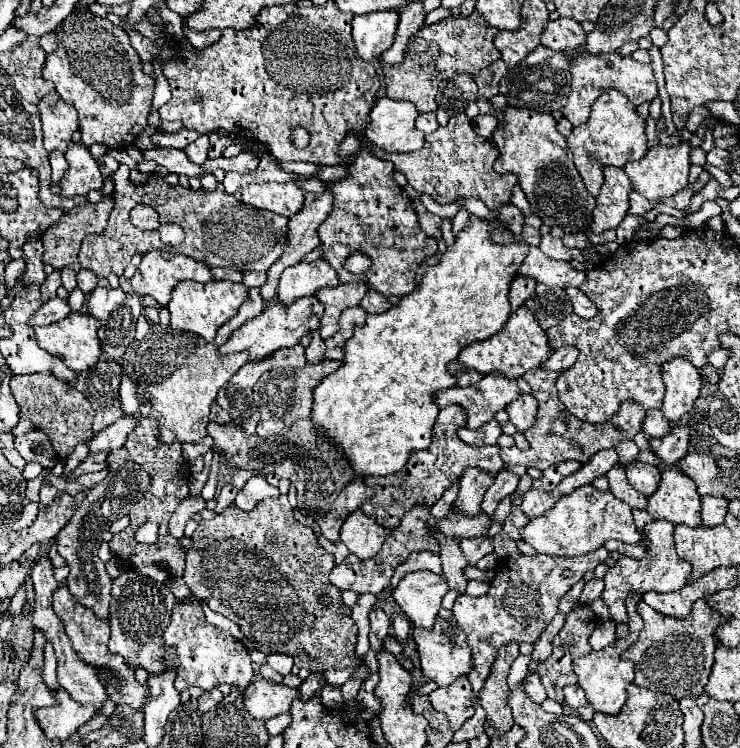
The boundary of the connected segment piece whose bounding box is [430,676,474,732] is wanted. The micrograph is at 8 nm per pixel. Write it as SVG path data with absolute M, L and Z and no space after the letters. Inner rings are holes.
M466 676L456 678L456 682L446 688L436 688L432 692L430 700L438 712L446 714L446 718L450 722L450 730L454 730L454 732L474 714L472 688L470 688L470 680Z

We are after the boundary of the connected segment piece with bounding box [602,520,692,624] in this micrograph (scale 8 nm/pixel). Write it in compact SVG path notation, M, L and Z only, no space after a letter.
M654 520L652 524L648 524L644 528L644 534L646 534L646 538L650 542L646 556L642 560L634 560L634 558L622 556L616 562L616 566L608 568L608 572L604 576L606 586L604 586L602 598L604 598L604 604L610 606L610 616L612 616L612 622L614 624L626 624L628 622L628 614L626 614L624 602L626 602L626 598L630 594L644 596L648 590L676 592L676 590L680 590L688 582L688 576L690 576L692 568L690 568L690 564L686 560L682 560L676 554L672 532L674 532L674 524L668 524L664 520Z

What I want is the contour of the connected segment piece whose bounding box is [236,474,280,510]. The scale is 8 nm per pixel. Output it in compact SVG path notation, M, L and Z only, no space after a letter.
M254 474L254 476L244 484L244 488L238 492L238 496L236 496L236 506L238 506L240 510L252 510L260 500L264 500L264 498L274 498L274 496L278 496L278 494L280 494L280 492L278 492L276 486L268 484L262 476Z

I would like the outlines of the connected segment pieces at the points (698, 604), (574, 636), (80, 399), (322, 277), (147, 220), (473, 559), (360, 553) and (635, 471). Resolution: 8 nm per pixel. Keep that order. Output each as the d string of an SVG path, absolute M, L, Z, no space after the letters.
M704 600L694 602L692 612L686 620L668 618L650 608L646 602L638 604L638 614L644 618L644 628L638 636L638 642L622 654L636 666L634 682L638 682L638 686L652 688L652 692L666 692L668 696L676 696L678 700L682 696L702 694L714 664L714 630L722 622L720 614L712 610Z
M578 604L578 606L574 606L574 610L566 616L564 628L562 628L560 634L554 638L552 656L548 656L548 658L538 666L538 674L540 674L540 678L542 678L542 684L544 684L544 688L546 688L548 698L552 698L552 700L556 700L556 702L562 702L562 700L564 700L562 688L568 686L568 684L576 684L576 682L578 682L578 678L576 678L576 674L574 674L574 668L572 668L572 662L574 662L574 658L586 656L586 654L592 652L592 648L590 648L590 644L588 644L588 638L590 638L594 626L596 626L596 616L592 614L590 606Z
M38 372L38 374L26 374L26 376L14 376L10 380L12 396L20 406L20 418L26 418L34 424L36 430L44 432L50 442L54 452L66 460L68 452L76 448L80 442L88 442L94 432L92 432L92 418L94 410L88 402L88 398L74 388L74 384L64 384L62 380L56 380L52 372Z
M314 260L310 264L300 262L282 272L278 282L278 298L282 304L292 304L298 298L310 296L320 288L336 284L338 276L328 262L324 260Z
M136 204L130 212L130 220L136 228L142 228L142 230L156 230L160 226L156 210L148 204Z
M480 536L480 538L468 538L460 542L460 550L464 552L466 560L470 566L476 566L480 558L484 558L486 554L490 554L494 550L492 546L492 538L488 536Z
M356 510L346 518L340 530L340 540L360 560L368 560L380 552L386 534L388 528L380 526L372 516L366 516L362 510Z
M636 462L626 468L626 478L634 490L638 490L644 496L650 496L660 484L660 470L650 464Z

